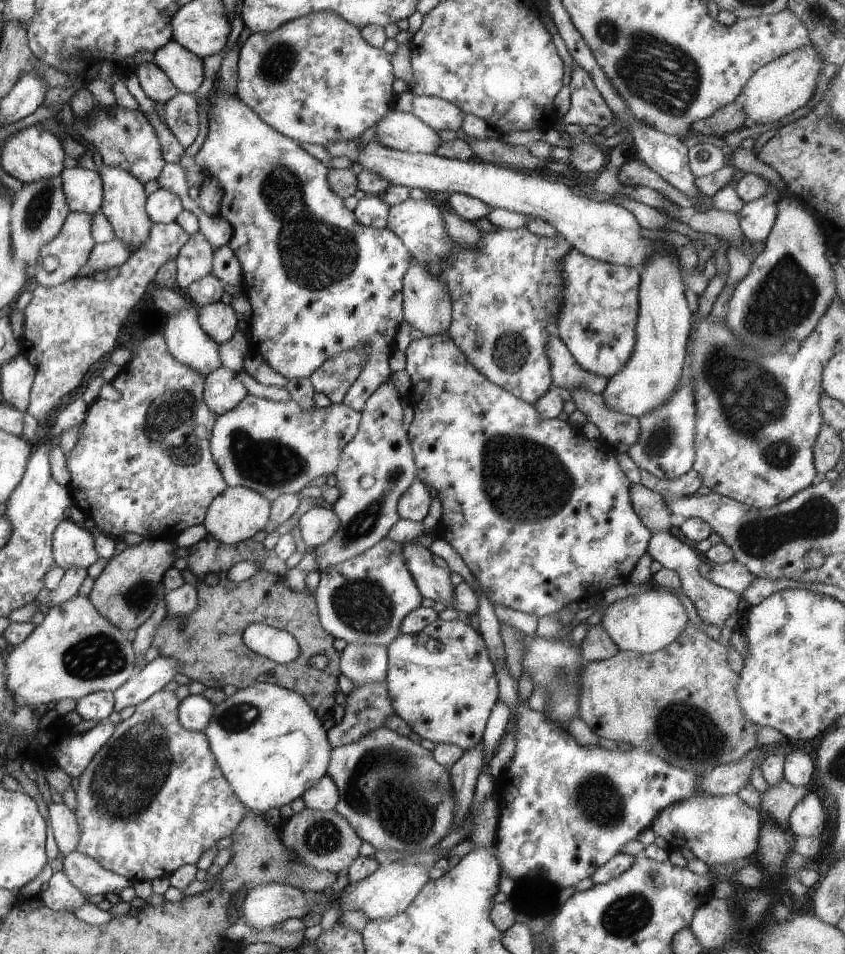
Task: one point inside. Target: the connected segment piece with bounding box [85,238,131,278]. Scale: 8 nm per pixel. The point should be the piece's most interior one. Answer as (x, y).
(106, 255)

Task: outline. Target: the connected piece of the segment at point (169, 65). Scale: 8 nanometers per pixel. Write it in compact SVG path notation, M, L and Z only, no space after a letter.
M173 39L154 52L152 61L166 74L177 91L193 94L203 80L202 59Z

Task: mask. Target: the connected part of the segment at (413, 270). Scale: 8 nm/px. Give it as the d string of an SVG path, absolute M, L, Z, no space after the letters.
M413 261L403 275L402 311L404 320L423 335L441 334L448 329L452 304L446 286L419 262Z

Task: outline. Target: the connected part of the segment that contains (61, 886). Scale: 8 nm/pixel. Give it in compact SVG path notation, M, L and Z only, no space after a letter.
M62 870L53 873L46 883L47 888L40 891L36 897L51 910L71 913L78 906L87 903L85 895L67 880Z

